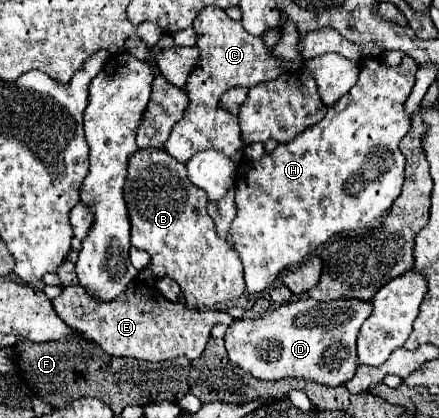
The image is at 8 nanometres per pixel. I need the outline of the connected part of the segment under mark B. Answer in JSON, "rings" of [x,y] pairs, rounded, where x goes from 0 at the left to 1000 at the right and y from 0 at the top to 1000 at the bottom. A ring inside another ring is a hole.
{"rings":[[[312,356],[294,380],[285,481],[289,481],[294,519],[298,519],[298,586],[321,600],[335,600],[344,615],[339,629],[317,648],[321,667],[390,663],[394,672],[408,677],[421,730],[435,739],[485,734],[494,725],[540,715],[558,701],[554,634],[549,634],[544,605],[517,581],[517,572],[503,572],[494,562],[485,524],[472,510],[472,467],[467,467],[467,457],[458,457],[453,447],[431,438],[417,390],[403,390],[376,361]]]}

